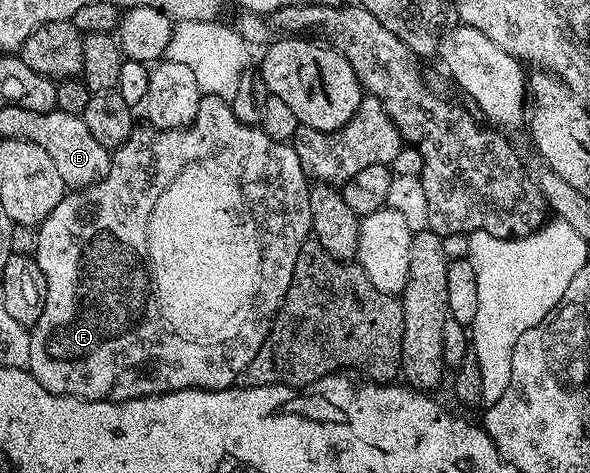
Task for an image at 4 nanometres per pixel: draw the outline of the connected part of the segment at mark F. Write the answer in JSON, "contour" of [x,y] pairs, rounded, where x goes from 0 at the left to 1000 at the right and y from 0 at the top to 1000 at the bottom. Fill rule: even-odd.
{"contour":[[[344,201],[339,214],[339,230],[332,230],[332,247],[322,258],[320,268],[305,273],[271,273],[253,264],[229,266],[227,277],[210,298],[207,309],[192,321],[186,340],[186,364],[154,395],[120,402],[105,419],[102,433],[81,450],[81,459],[63,482],[64,490],[64,531],[61,545],[68,569],[78,588],[78,643],[75,662],[68,662],[68,679],[61,679],[51,700],[53,717],[53,763],[47,774],[49,791],[75,822],[86,827],[90,835],[125,835],[132,844],[176,844],[188,852],[207,852],[214,844],[249,844],[253,835],[276,835],[286,827],[320,827],[334,822],[337,827],[375,827],[376,820],[392,816],[397,801],[415,786],[417,776],[434,755],[441,729],[454,712],[458,691],[464,685],[464,666],[475,653],[481,628],[488,619],[488,603],[495,594],[495,577],[502,569],[502,543],[508,535],[514,514],[527,503],[525,484],[525,400],[527,389],[522,385],[519,362],[508,349],[508,332],[502,332],[497,309],[490,300],[476,302],[454,281],[444,277],[442,266],[425,264],[407,256],[393,239],[388,216],[373,207],[369,201]]]}

